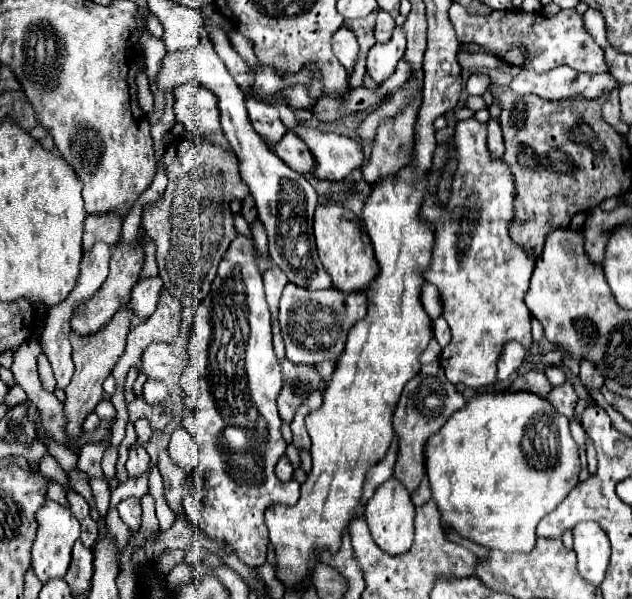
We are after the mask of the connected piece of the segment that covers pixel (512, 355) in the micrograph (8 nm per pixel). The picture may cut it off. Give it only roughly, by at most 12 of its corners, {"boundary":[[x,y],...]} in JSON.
{"boundary":[[507,342],[499,358],[499,380],[507,380],[523,364],[527,352]]}

